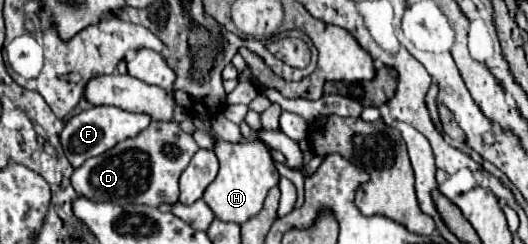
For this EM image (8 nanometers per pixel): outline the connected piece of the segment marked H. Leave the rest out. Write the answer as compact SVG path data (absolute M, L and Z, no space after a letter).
M218 141L214 153L220 161L220 171L216 179L206 187L202 199L208 203L216 219L242 225L262 209L268 189L278 185L280 175L272 165L270 151L258 141L248 141L248 143Z

